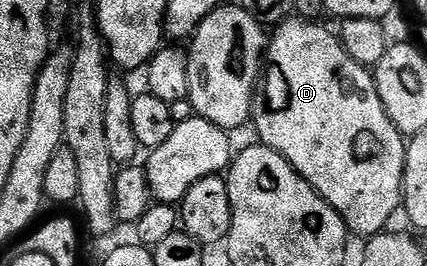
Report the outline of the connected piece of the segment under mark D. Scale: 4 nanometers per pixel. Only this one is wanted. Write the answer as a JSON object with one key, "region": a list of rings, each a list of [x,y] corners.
{"region":[[[289,18],[279,25],[271,33],[268,47],[266,49],[266,75],[262,80],[262,96],[264,92],[264,109],[257,111],[254,116],[254,125],[259,143],[265,144],[288,159],[300,174],[305,176],[310,182],[310,186],[315,188],[318,195],[327,202],[329,206],[344,219],[345,224],[353,233],[361,232],[364,238],[371,238],[387,229],[392,220],[392,215],[402,208],[402,197],[404,195],[404,163],[408,161],[408,150],[406,147],[406,137],[398,129],[396,124],[386,114],[386,106],[378,94],[376,77],[365,65],[359,64],[340,42],[339,35],[327,32],[324,28],[319,28],[319,23],[311,20],[299,18]]]}

